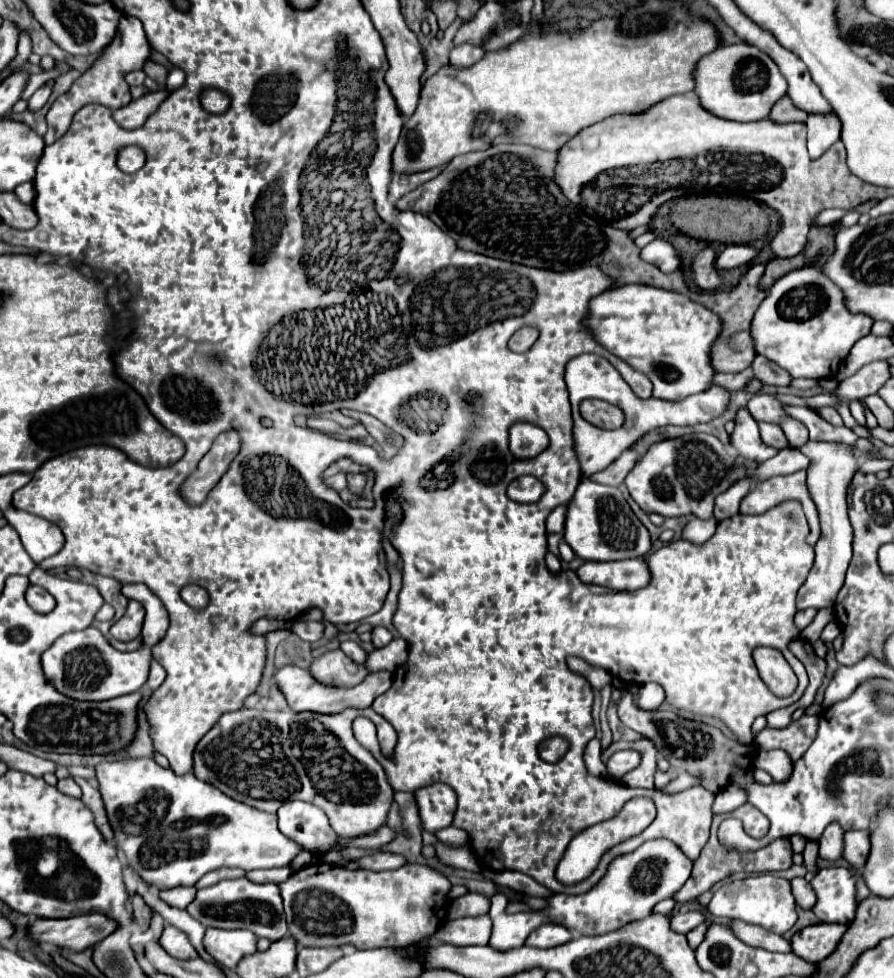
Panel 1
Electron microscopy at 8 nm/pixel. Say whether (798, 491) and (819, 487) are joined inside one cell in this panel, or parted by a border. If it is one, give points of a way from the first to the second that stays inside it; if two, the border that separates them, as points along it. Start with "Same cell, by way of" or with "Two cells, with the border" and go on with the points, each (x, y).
Two cells, with the border (806, 470), (807, 487), (814, 504), (817, 506), (821, 524), (820, 539), (813, 547)

